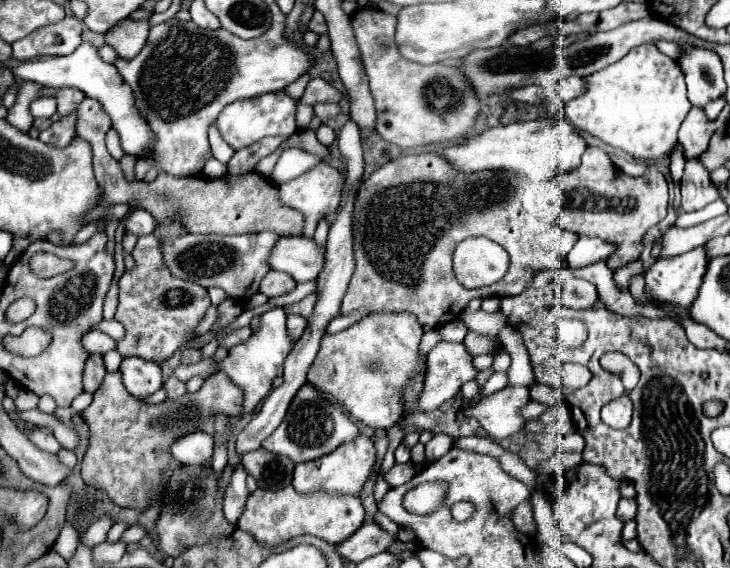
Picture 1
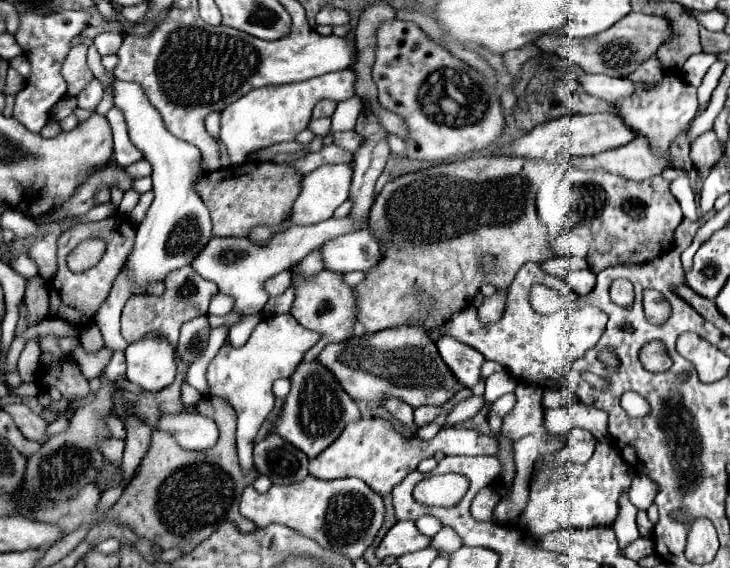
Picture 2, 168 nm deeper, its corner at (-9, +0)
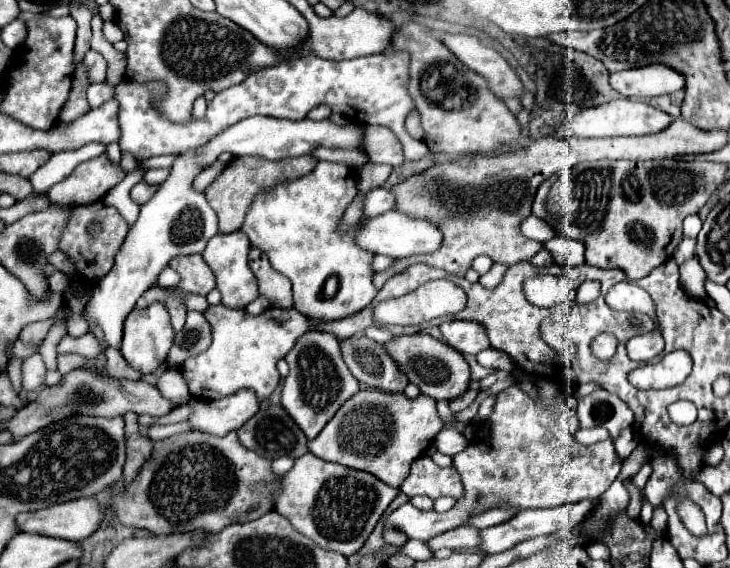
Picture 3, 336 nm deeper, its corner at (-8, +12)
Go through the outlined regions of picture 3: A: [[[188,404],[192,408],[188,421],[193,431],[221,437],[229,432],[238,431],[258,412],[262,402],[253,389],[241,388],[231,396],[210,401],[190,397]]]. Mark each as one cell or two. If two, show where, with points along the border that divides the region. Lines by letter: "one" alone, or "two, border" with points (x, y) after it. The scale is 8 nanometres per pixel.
A: one

